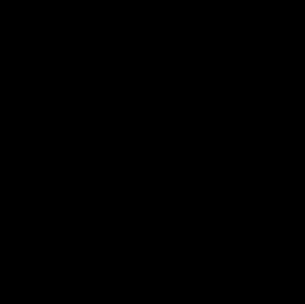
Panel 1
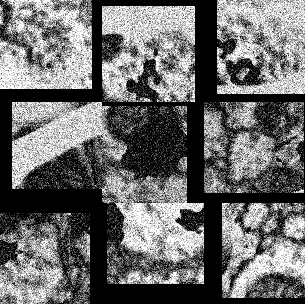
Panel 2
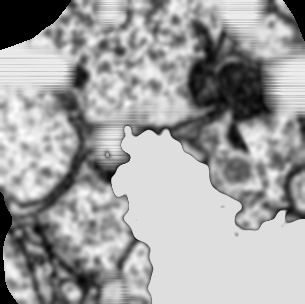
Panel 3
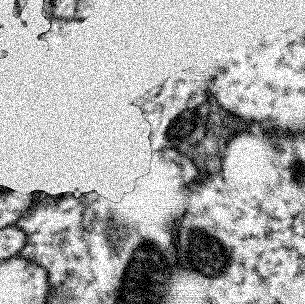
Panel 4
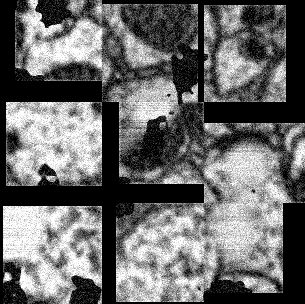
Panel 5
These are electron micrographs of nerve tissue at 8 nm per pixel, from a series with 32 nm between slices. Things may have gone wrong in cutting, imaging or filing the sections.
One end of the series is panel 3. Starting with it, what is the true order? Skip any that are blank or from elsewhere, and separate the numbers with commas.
3, 4, 2, 5

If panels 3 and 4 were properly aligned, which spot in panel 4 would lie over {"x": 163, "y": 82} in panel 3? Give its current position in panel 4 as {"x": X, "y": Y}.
{"x": 236, "y": 227}

